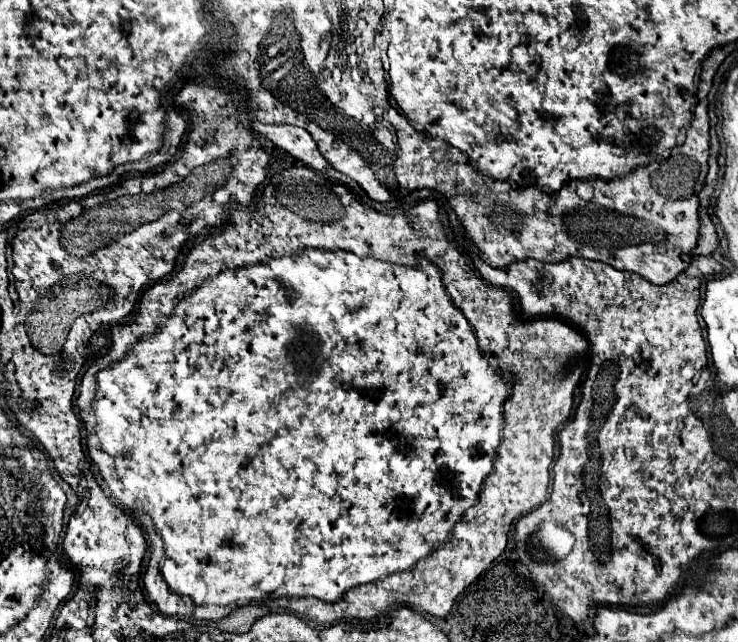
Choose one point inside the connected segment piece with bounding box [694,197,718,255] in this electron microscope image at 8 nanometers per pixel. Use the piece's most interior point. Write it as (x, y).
(707, 240)

